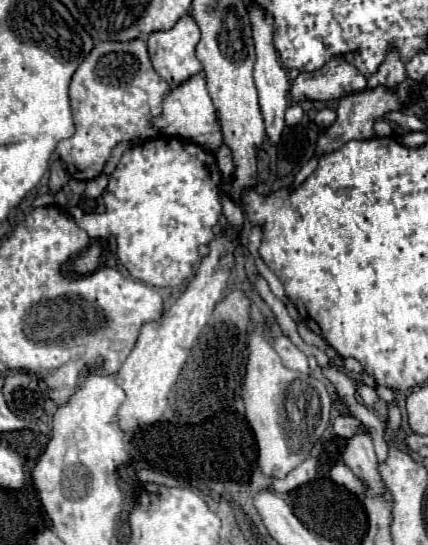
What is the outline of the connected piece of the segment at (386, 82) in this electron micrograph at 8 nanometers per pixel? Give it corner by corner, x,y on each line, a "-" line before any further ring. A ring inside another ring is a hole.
389,52
387,60
381,64
381,70
377,70
377,74
369,76
367,86
369,88
377,88
377,86
385,86
389,90
395,90
401,82
405,82
405,66
403,62
397,58
397,52

